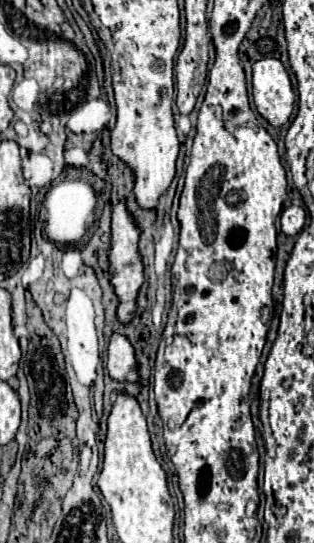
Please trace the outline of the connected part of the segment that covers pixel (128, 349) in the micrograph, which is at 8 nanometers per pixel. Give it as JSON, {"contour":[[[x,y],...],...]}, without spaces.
{"contour":[[[113,334],[109,342],[109,374],[113,380],[137,380],[135,372],[135,354],[129,340],[121,334]]]}

